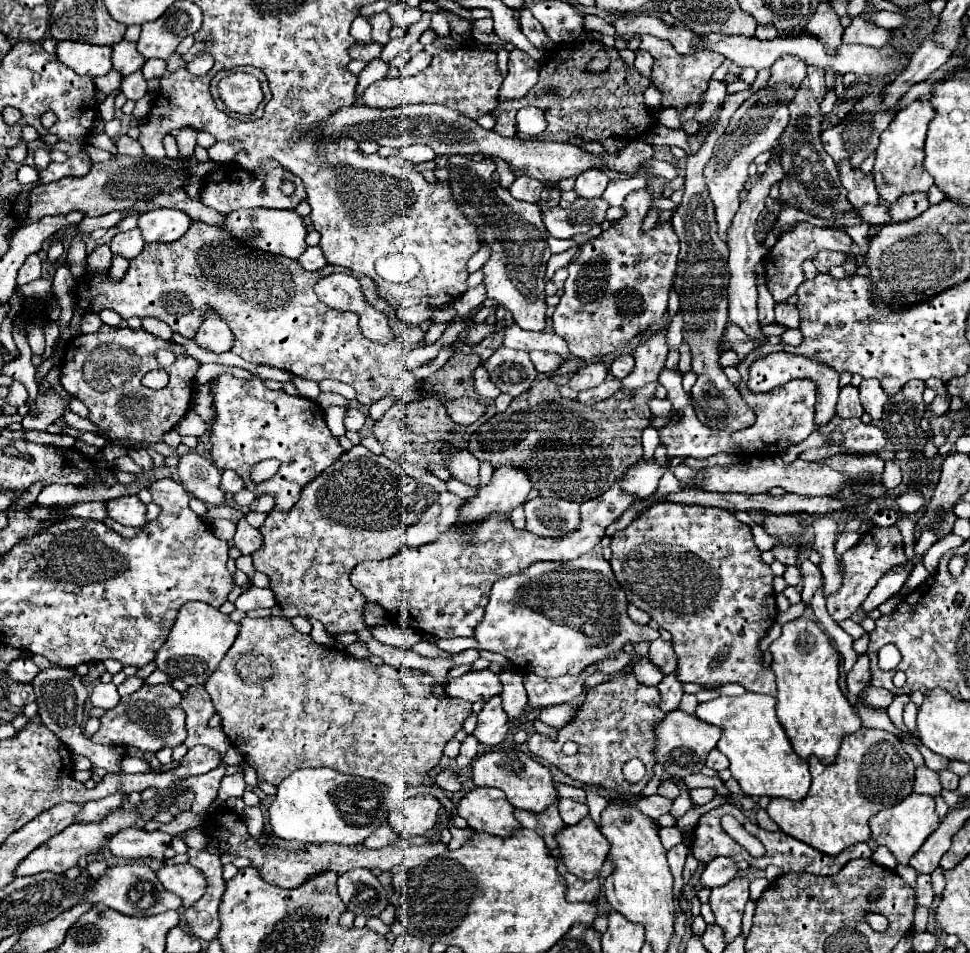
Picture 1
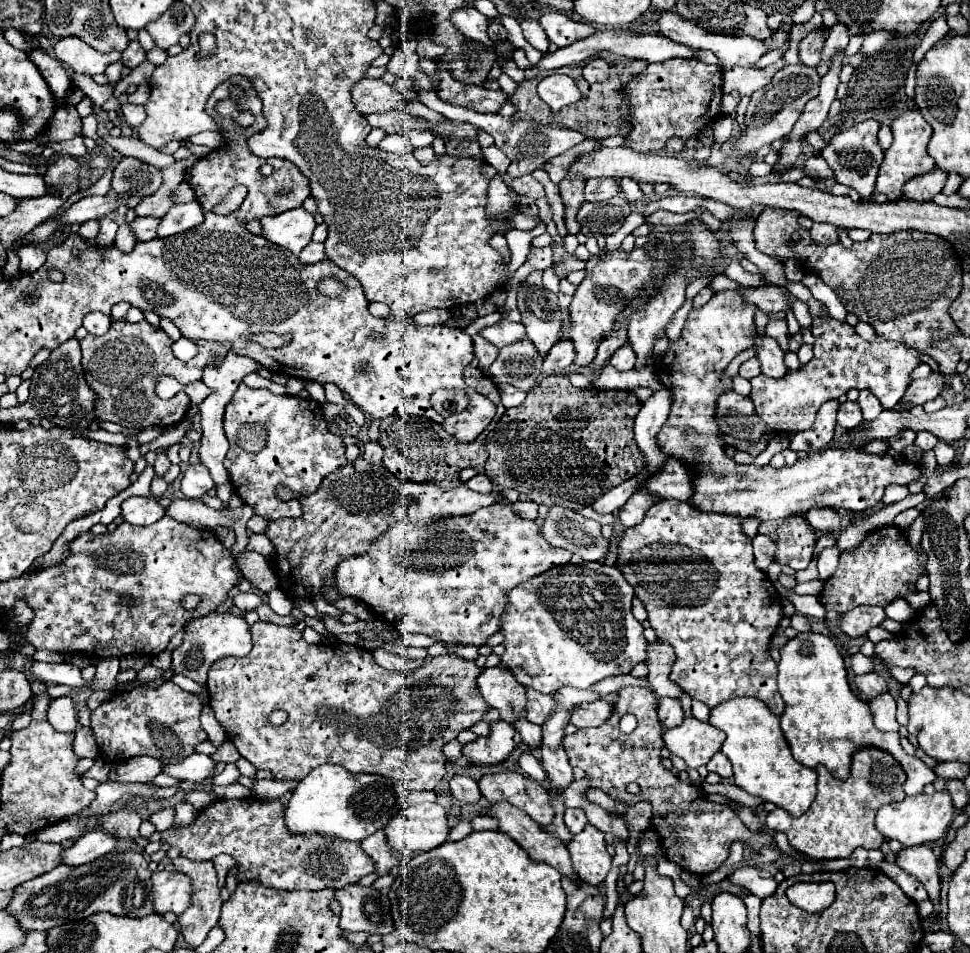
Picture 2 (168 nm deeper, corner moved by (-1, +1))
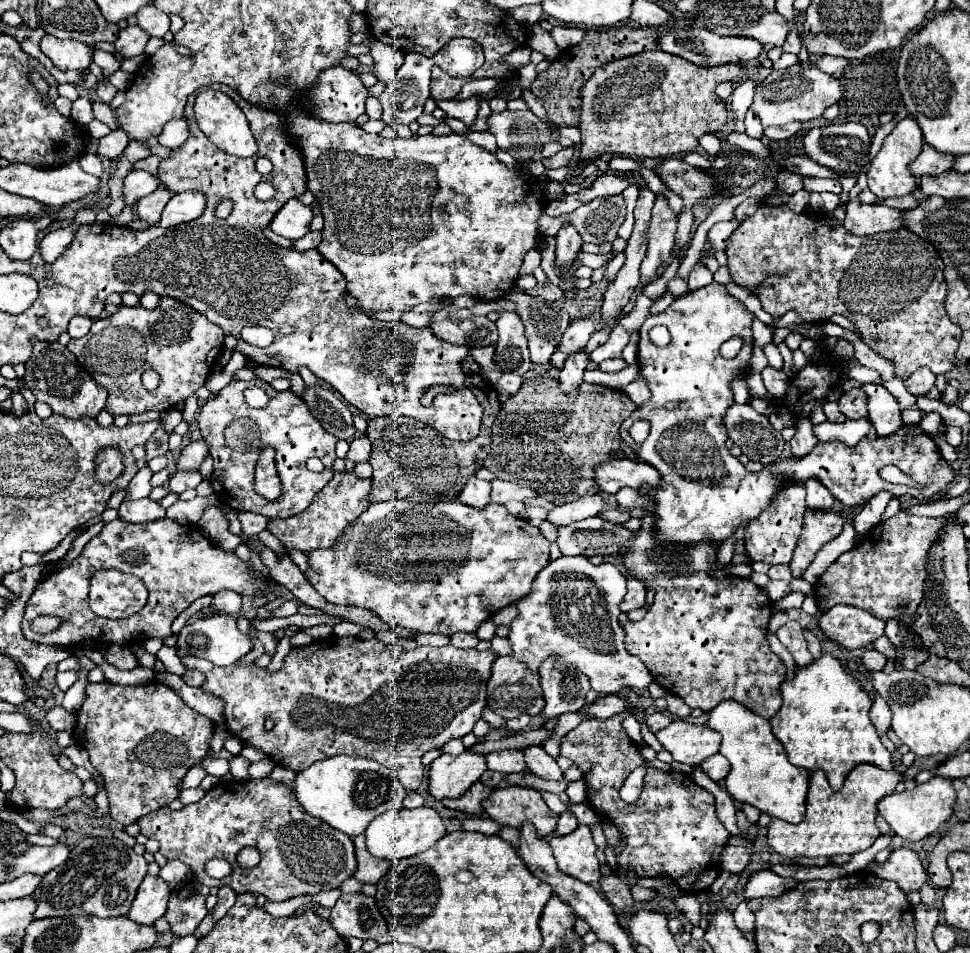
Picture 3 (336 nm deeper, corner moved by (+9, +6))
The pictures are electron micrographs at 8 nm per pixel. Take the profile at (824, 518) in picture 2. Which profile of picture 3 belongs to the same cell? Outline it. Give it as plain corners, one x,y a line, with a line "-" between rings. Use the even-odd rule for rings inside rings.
807,480
805,488
807,488
807,508
809,510
831,510
835,498
831,496
827,488
823,488
823,484
819,484
817,480

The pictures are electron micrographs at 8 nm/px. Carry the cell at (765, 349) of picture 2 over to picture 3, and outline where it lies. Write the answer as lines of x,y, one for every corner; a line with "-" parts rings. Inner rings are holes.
767,366
761,370
761,376
763,376
765,388
771,392
771,396
783,396
783,392
787,392
789,378
785,376
785,372
781,372
773,366

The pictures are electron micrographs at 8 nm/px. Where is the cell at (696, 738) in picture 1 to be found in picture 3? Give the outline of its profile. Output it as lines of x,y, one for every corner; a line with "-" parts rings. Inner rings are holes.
677,720
655,736
663,748
671,752
675,762
699,766
707,756
719,752
719,734
709,726
695,726

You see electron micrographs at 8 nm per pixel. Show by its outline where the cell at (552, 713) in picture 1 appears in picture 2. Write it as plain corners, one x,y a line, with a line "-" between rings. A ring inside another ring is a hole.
599,699
595,703
587,703
587,705
577,707
571,715
571,723
577,725
579,729
581,727
597,727
597,725
605,723
611,715
613,715
613,703

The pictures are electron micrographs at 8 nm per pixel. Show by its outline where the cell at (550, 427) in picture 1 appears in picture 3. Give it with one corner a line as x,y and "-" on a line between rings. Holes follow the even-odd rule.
553,376
529,378
521,384
519,392
513,394
499,410
491,426
491,456
483,462
497,478
517,482
521,486
533,488
537,496
547,498
553,504
573,502
581,496
599,492
595,482
595,468
611,460
611,452
621,452
619,426
635,412
635,404
621,390
613,390
597,384
579,384
577,396
567,396
561,392
561,384

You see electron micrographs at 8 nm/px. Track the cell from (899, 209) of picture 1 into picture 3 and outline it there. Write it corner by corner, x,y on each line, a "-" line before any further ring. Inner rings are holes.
923,144
923,152
917,156
917,160
909,164
909,170
915,176
915,180
921,182
923,176
935,178
941,172
947,172
953,166
953,160
953,156
943,156
941,152
935,152
933,148
927,148
927,144

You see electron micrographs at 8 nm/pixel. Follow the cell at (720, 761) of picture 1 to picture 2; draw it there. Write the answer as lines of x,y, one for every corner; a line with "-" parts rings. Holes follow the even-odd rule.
719,751
719,753
715,753
713,757
711,757
711,761
707,763
707,769
709,771
713,771
713,773
717,773
719,777
723,777
723,779
727,779
727,777
731,777
733,775
733,769
731,769
731,761

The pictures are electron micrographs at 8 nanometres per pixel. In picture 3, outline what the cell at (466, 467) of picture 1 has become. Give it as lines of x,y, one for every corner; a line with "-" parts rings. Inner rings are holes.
471,476
471,480
465,484
465,488
461,490
457,500
463,504
475,506
475,508
483,508
483,504
489,504
489,492
491,492
489,482

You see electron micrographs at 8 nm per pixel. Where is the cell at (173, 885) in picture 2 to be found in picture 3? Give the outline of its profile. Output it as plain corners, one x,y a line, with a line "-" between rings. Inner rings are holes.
147,874
137,890
133,906
129,910
129,918
139,924
153,924
167,912
169,894
171,890
163,878

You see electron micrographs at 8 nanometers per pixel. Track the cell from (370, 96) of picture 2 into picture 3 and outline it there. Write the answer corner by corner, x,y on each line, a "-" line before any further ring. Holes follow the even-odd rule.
335,66
321,74
317,86
307,94
307,108
313,112
313,116
331,120
331,122
355,122
357,116
365,114
365,100
369,96
369,90
363,86
359,76
351,70
345,70
343,66

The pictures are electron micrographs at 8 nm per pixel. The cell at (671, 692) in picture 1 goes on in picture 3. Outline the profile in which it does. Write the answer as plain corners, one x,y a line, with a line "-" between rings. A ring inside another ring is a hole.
655,710
653,714
649,714
649,718
647,718
647,726
649,726
649,730
653,734
659,732
659,730
663,730
669,724
671,724
671,718
665,712
659,712
659,710

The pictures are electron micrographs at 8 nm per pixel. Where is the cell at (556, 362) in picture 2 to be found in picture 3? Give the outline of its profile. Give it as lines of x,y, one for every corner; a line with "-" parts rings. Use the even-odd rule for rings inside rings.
579,320
579,322
573,322
561,336
561,342
557,346
557,352
563,352
563,354
571,354
571,352
577,352
581,350
591,334
597,330
595,322
593,320

